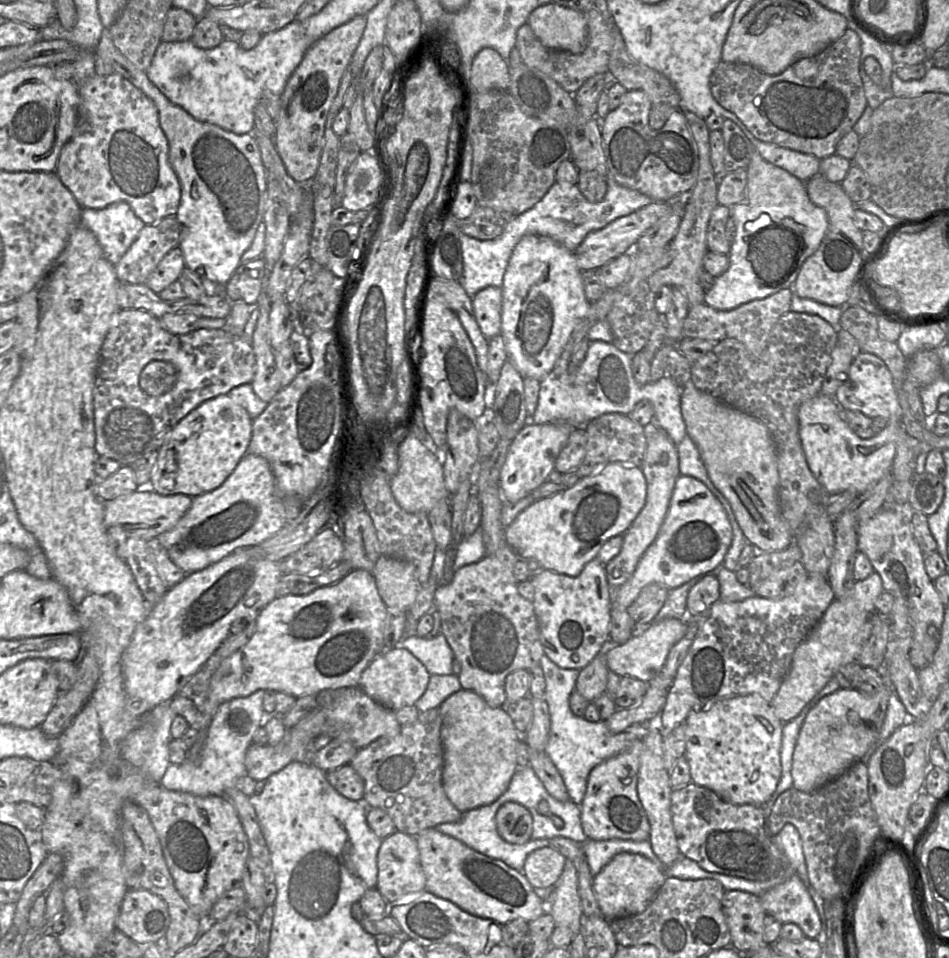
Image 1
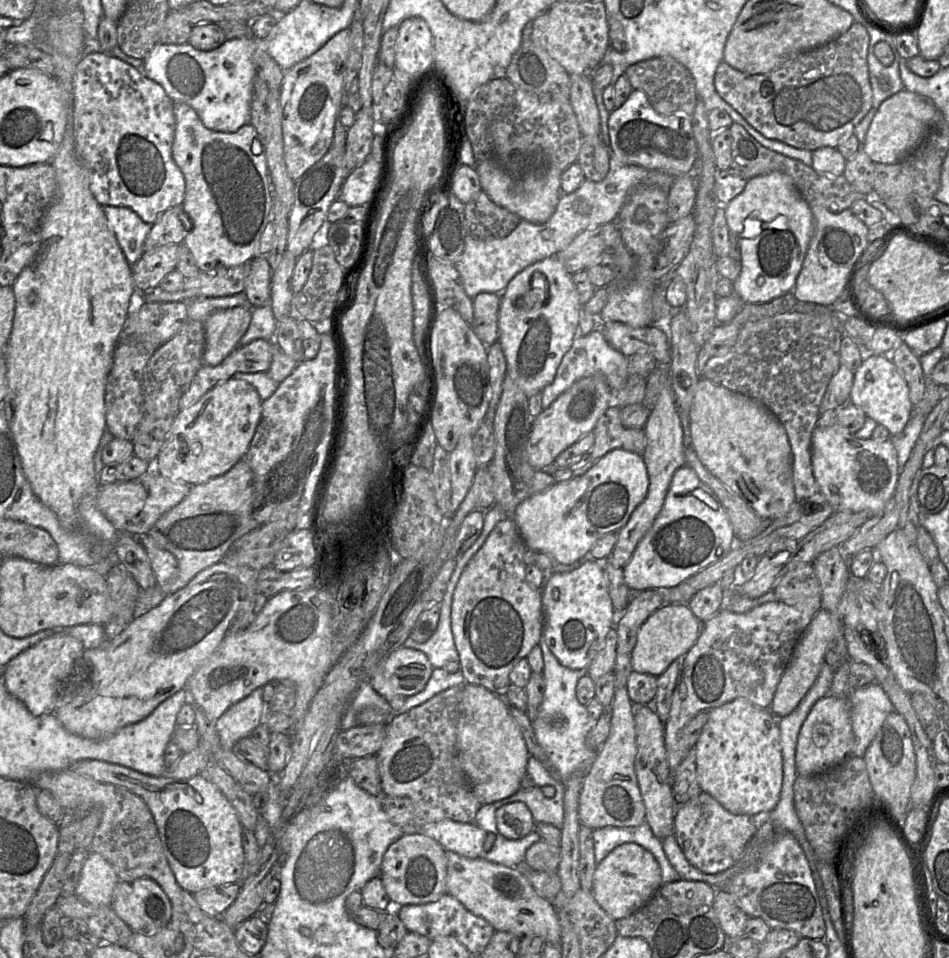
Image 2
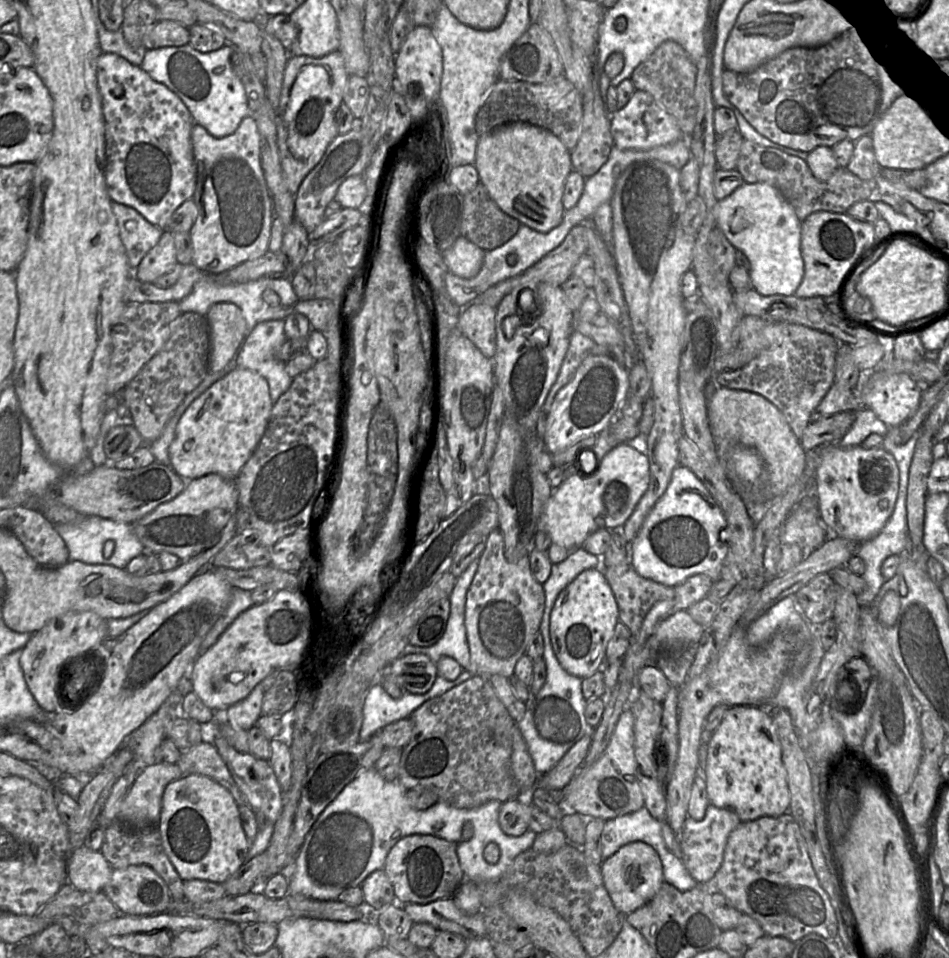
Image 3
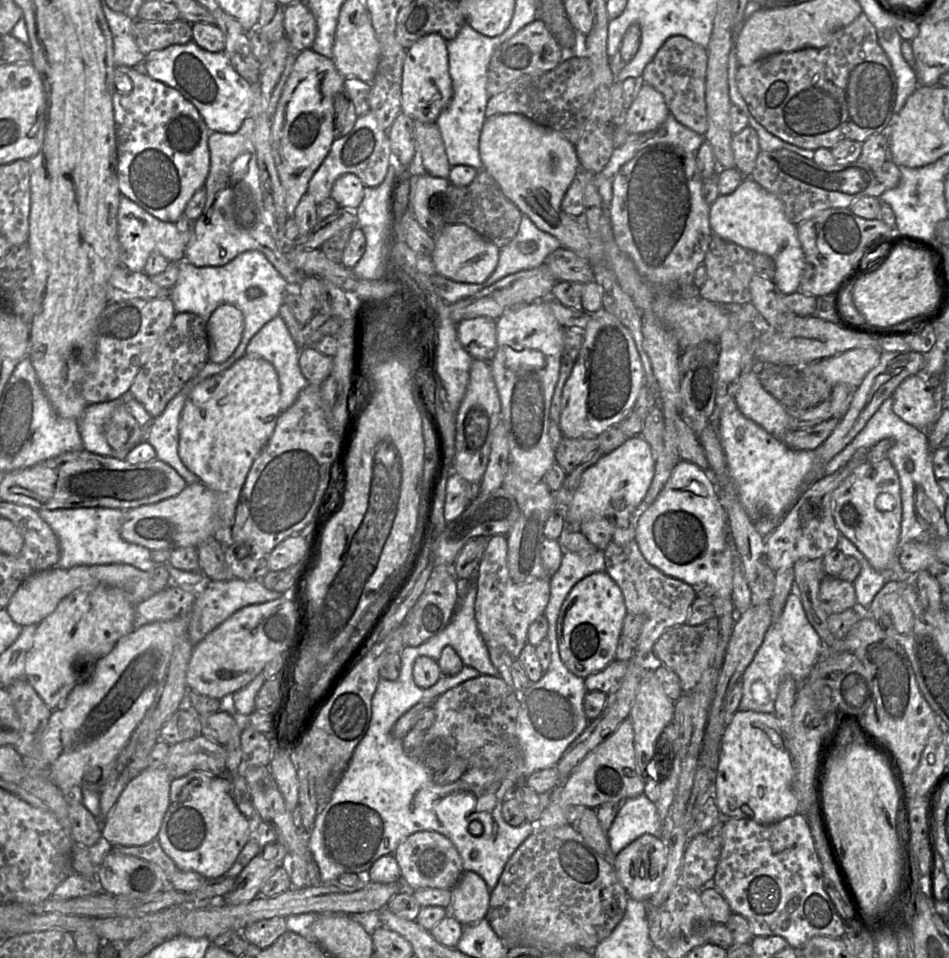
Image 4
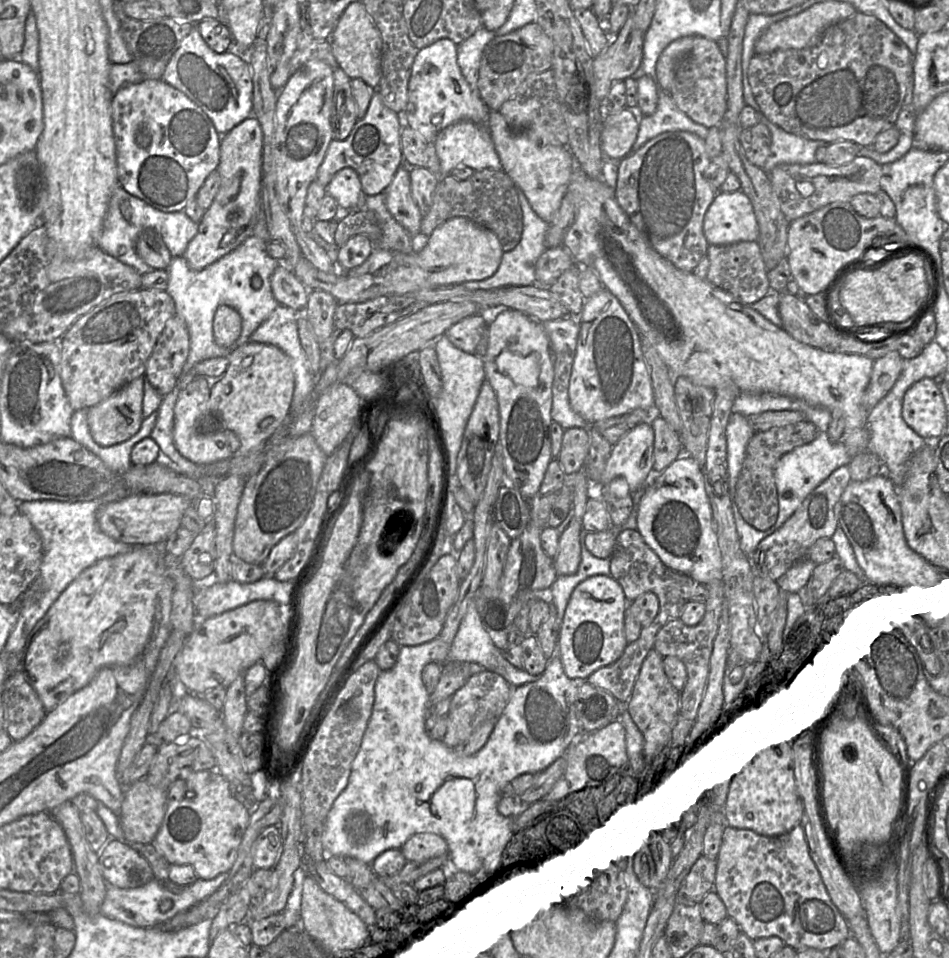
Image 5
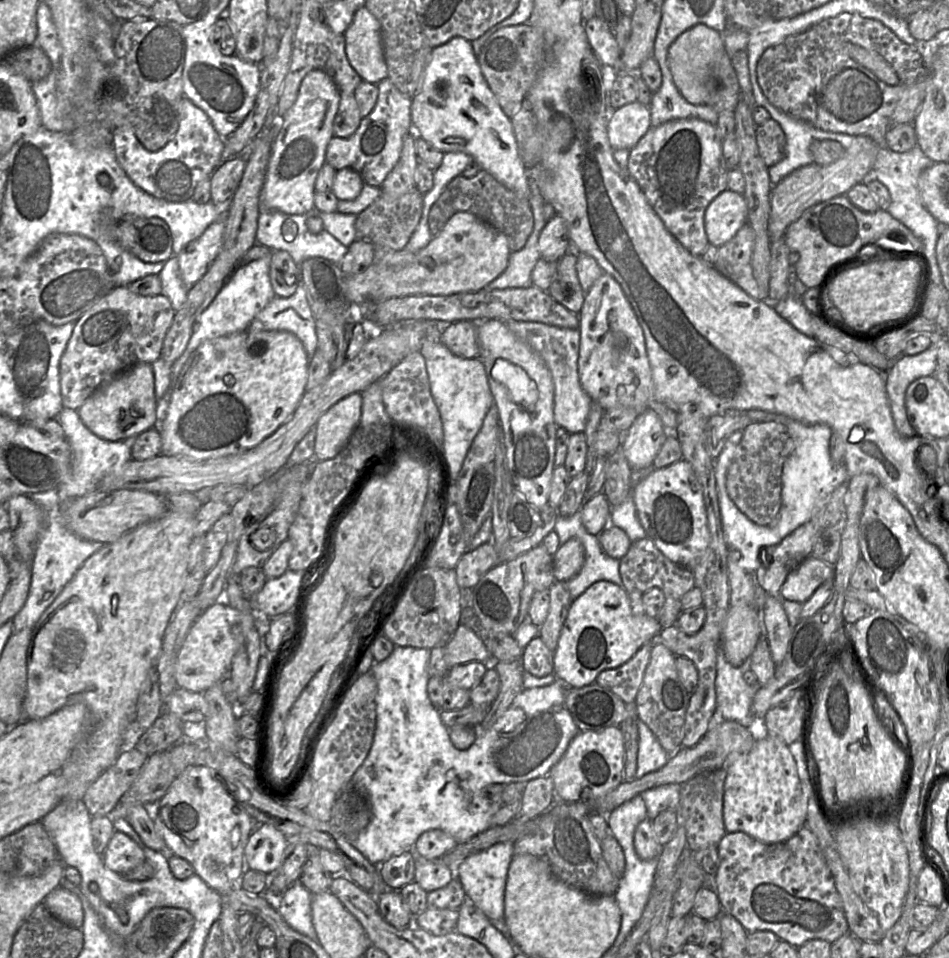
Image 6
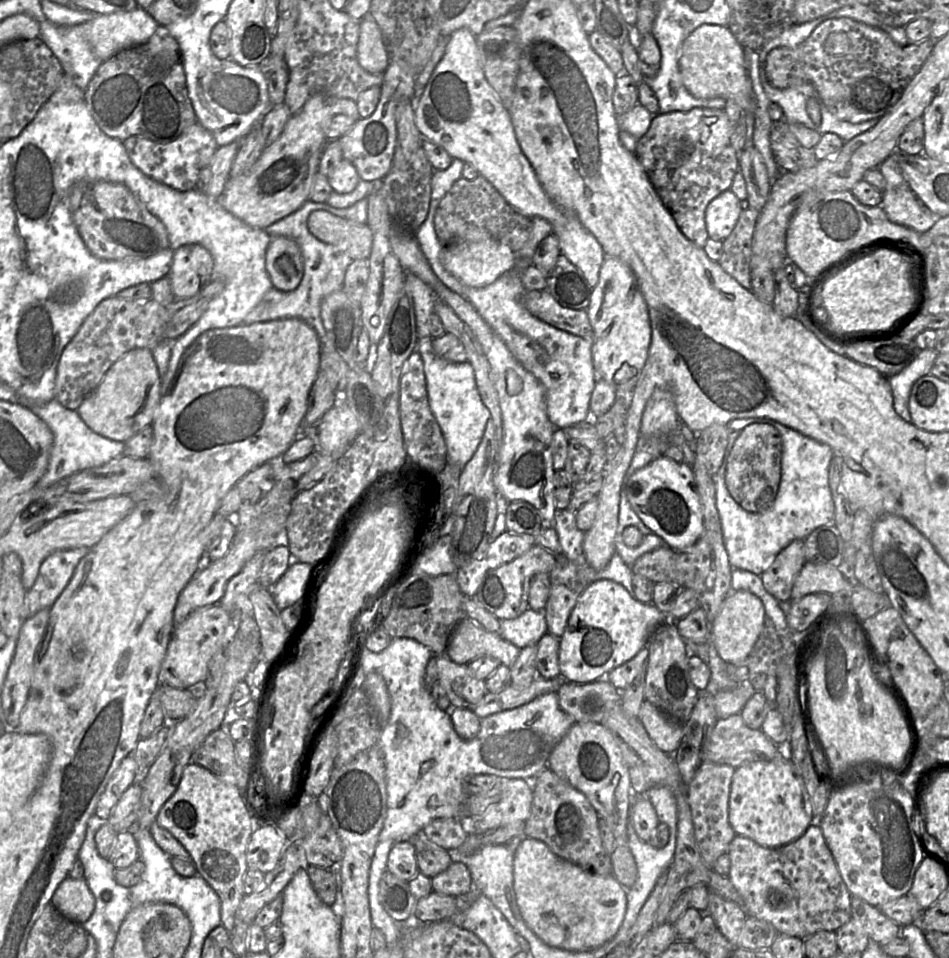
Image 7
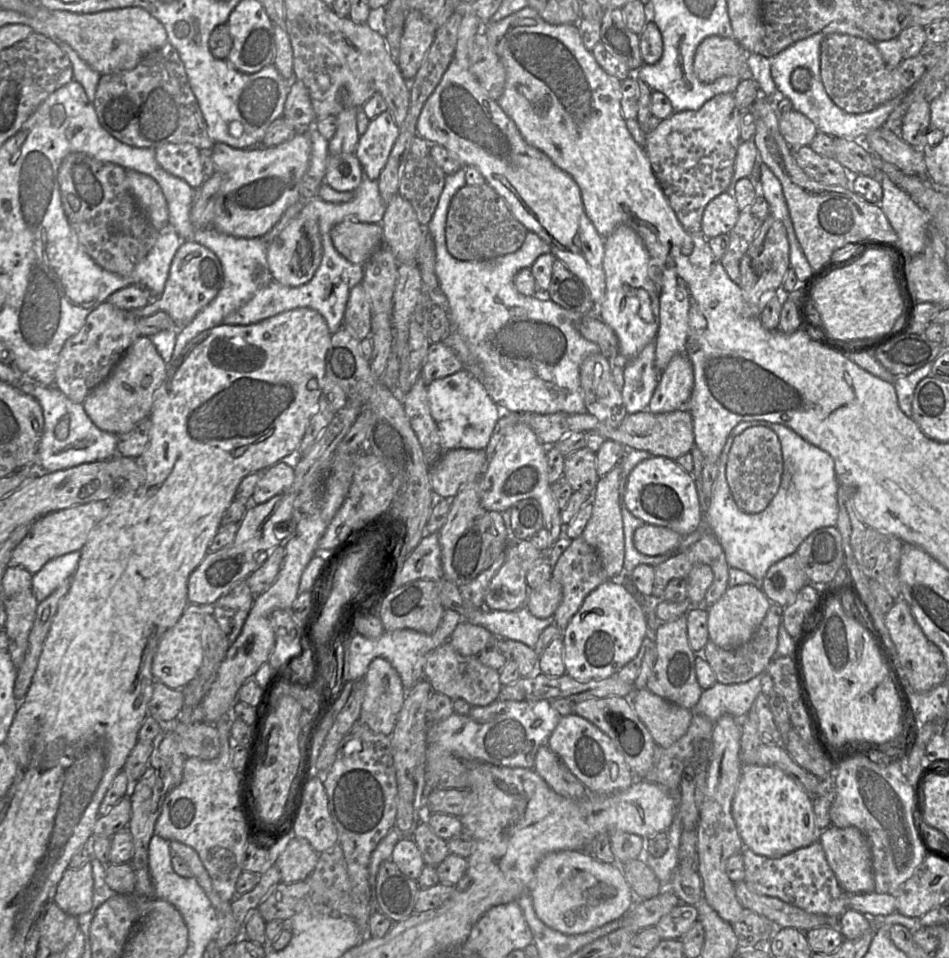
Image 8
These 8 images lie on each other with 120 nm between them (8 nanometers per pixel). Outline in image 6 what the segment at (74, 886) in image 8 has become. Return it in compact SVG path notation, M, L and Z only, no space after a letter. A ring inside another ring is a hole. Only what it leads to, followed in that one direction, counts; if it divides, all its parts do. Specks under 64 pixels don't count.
M59 886L45 898L43 904L54 917L63 923L73 928L82 927L84 912L76 894Z

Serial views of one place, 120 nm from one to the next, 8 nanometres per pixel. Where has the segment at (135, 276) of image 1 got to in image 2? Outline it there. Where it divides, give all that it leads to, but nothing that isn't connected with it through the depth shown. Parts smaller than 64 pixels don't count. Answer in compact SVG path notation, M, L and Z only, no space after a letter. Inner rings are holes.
M182 204L170 208L151 225L143 245L143 252L151 251L167 244L179 245L192 229L192 222L182 208Z

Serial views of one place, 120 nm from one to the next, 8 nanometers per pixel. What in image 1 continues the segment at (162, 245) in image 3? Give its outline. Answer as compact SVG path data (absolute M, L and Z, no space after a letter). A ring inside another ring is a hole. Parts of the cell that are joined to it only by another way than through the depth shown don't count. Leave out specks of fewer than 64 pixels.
M179 246L173 248L159 262L155 270L142 285L159 294L179 277L185 267L184 255Z

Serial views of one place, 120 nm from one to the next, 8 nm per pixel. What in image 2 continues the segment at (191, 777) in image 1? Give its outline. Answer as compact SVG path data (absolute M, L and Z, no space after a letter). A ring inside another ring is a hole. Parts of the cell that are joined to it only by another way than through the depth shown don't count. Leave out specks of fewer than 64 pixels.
M258 687L250 695L228 708L216 722L223 746L235 749L237 742L244 737L251 736L265 716L263 688Z

